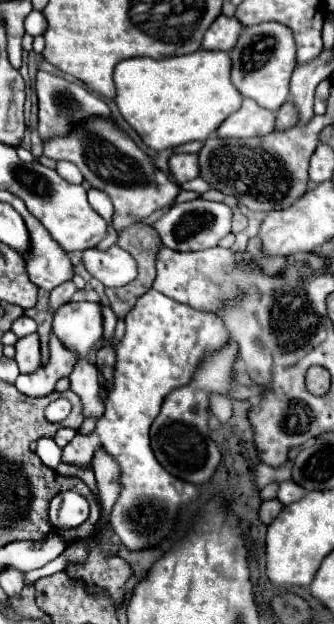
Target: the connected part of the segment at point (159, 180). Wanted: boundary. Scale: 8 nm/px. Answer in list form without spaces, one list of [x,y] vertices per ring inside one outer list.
[[[105,118],[89,120],[65,138],[47,140],[45,156],[53,160],[73,162],[93,188],[103,188],[103,192],[111,196],[111,202],[115,206],[113,226],[117,232],[133,224],[135,218],[145,218],[159,208],[171,206],[181,192],[181,186],[177,182],[161,172],[125,132],[115,128],[115,124]]]

